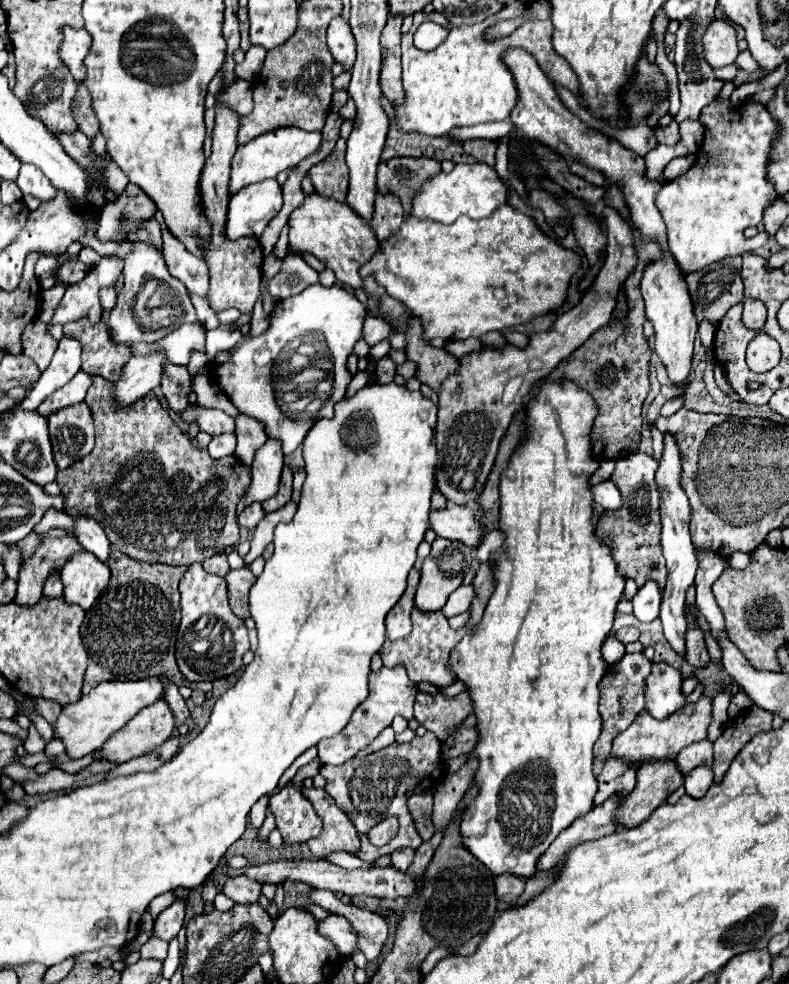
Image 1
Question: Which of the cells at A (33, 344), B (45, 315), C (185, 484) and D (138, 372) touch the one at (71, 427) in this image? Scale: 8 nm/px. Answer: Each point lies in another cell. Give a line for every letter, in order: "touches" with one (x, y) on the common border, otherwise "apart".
A: apart
B: apart
C: touches (94, 438)
D: apart

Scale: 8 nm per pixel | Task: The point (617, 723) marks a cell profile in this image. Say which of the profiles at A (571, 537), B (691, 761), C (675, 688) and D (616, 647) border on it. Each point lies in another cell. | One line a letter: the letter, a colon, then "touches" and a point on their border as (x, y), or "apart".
A: touches (599, 713)
B: apart
C: touches (643, 686)
D: touches (618, 660)

